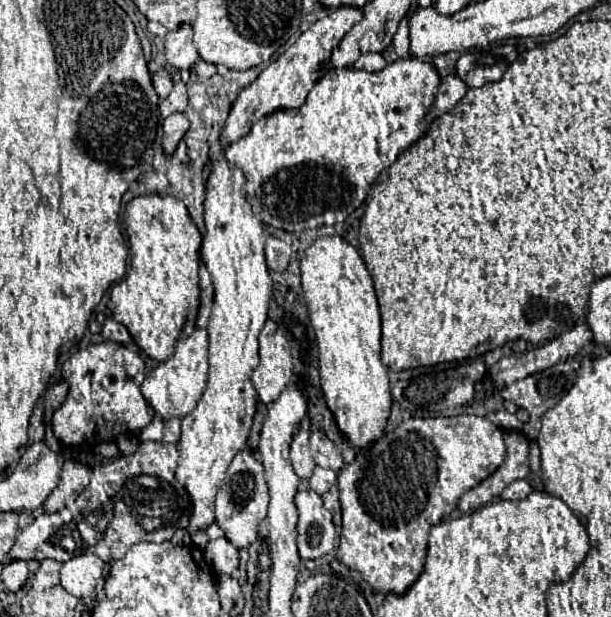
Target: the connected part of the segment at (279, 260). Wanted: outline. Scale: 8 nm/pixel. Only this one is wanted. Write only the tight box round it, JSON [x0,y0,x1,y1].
[266,235,290,271]

